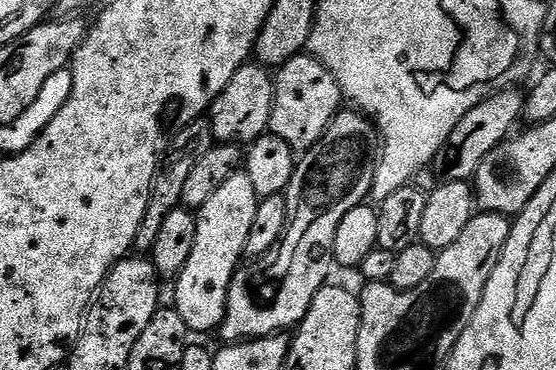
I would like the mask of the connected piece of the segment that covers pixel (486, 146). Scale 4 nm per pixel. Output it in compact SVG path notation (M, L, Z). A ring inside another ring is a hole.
M518 89L497 91L484 101L480 101L480 105L476 105L476 109L469 111L464 121L460 121L460 125L452 129L448 141L434 159L432 170L435 180L438 183L473 180L480 161L484 161L484 157L488 157L488 153L492 153L492 149L496 149L496 145L503 143L517 128L514 126L522 119L523 102L523 92L518 92Z

